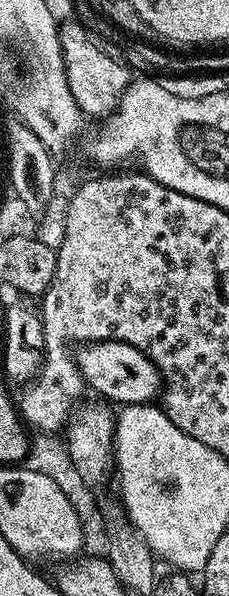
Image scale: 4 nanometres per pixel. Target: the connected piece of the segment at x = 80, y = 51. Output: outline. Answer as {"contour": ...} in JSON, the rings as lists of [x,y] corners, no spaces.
{"contour":[[[77,20],[65,22],[59,28],[60,43],[62,44],[62,57],[66,60],[66,78],[68,87],[82,108],[87,118],[98,117],[105,119],[114,112],[122,93],[130,86],[132,80],[131,70],[121,65],[114,57],[109,57],[92,38],[86,34],[82,25],[77,25]]]}

